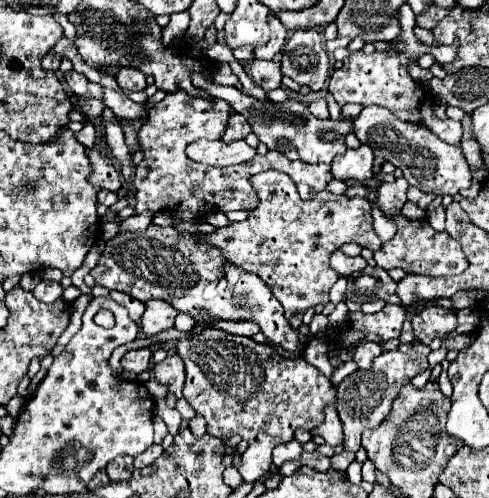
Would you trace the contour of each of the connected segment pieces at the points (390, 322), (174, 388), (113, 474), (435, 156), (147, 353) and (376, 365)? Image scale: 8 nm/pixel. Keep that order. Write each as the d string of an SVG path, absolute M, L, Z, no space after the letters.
M386 305L382 311L374 315L364 315L362 311L350 313L350 325L358 331L376 333L382 339L400 337L402 323L408 319L406 309L402 305Z
M170 355L166 357L162 363L158 363L154 367L154 379L158 379L162 385L166 385L170 389L170 393L174 393L178 399L182 397L182 387L184 387L184 363L178 355Z
M116 457L112 463L108 463L106 467L110 481L128 481L128 477L132 477L132 457Z
M364 107L362 113L356 117L354 135L364 145L372 147L376 157L382 157L384 161L400 169L406 181L418 187L420 191L434 195L456 195L460 189L470 187L470 169L460 147L444 143L424 125L400 121L384 107Z
M138 349L138 351L128 351L122 357L122 367L134 373L140 373L144 369L148 369L150 365L150 357L152 357L152 349Z
M416 343L406 353L404 351L384 351L380 357L376 357L370 365L370 369L362 371L356 369L352 375L348 375L336 389L336 409L338 417L342 421L344 429L344 449L356 453L360 449L360 435L364 429L378 427L384 417L388 415L392 401L398 397L400 389L410 383L412 377L422 373L428 367L428 353L430 347Z

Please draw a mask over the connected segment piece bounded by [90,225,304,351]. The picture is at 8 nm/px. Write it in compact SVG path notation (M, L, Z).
M150 225L146 231L120 231L106 241L106 247L98 259L98 265L90 271L96 285L106 289L124 291L142 303L148 299L164 299L174 309L192 317L200 311L208 311L212 317L226 321L254 321L262 333L278 347L286 351L302 351L298 331L290 327L282 313L282 305L272 295L268 285L252 273L238 269L238 275L228 281L232 265L214 247L204 247L196 241L196 235L178 233L174 227Z

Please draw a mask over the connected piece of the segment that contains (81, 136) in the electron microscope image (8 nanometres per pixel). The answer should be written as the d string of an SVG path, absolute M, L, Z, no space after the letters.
M88 123L88 125L84 125L84 127L82 127L82 131L78 131L78 133L76 133L76 139L78 139L78 143L82 143L84 147L92 149L94 139L96 139L96 131L94 131L94 127L92 127L90 123Z

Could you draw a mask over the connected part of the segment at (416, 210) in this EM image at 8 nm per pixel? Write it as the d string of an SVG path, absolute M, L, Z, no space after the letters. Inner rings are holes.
M408 201L404 207L402 207L402 213L408 217L408 219L424 219L426 217L426 211L420 209L416 203Z

